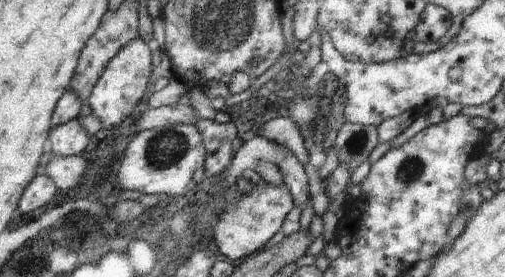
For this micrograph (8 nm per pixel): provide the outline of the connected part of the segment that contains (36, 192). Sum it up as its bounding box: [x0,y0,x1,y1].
[18,175,60,217]

